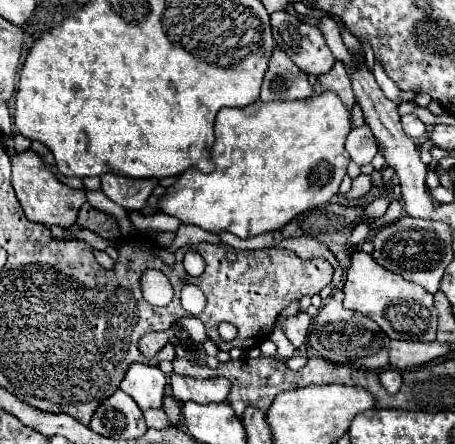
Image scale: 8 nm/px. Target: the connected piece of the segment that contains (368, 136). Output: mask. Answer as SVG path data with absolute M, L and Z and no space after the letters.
M368 126L354 128L354 130L348 134L346 150L348 150L350 158L352 158L358 166L362 166L362 164L370 164L372 158L376 156L376 152L378 152L376 138L374 138L372 130L370 130Z

